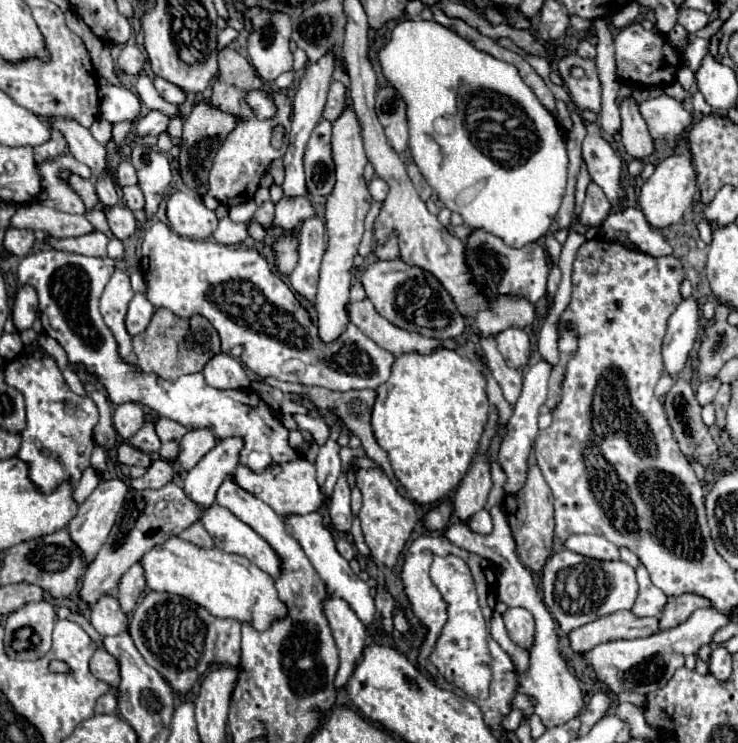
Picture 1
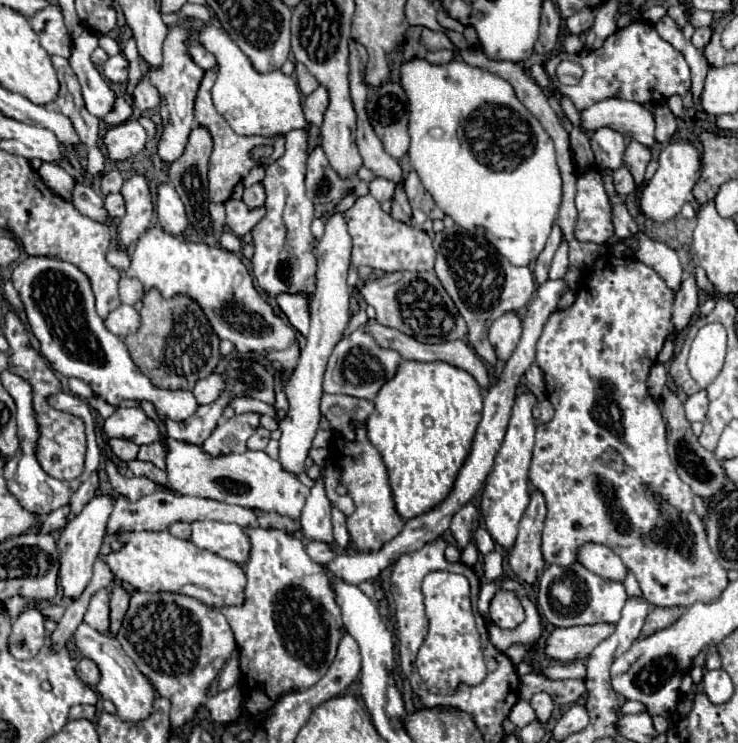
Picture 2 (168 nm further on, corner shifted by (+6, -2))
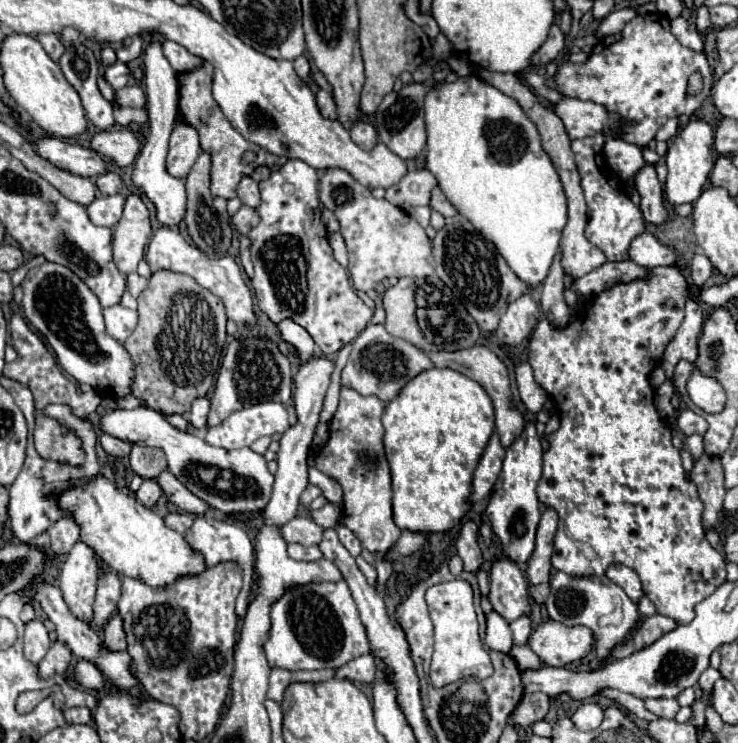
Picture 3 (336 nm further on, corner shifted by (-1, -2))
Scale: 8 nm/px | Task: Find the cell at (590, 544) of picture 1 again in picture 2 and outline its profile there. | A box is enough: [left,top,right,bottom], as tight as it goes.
[579,544,627,582]

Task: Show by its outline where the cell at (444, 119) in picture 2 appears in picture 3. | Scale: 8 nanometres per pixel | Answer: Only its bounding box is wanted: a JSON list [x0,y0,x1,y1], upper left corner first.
[424,74,566,288]

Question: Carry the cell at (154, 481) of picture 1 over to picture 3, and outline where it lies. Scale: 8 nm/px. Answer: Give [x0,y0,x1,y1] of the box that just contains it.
[136,480,162,506]

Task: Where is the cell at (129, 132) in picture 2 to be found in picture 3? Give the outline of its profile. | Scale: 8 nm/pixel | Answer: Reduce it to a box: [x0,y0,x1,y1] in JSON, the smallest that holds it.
[90,124,140,168]

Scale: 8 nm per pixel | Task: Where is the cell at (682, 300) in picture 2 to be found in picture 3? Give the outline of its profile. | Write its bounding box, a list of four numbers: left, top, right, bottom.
[690,254,714,288]

